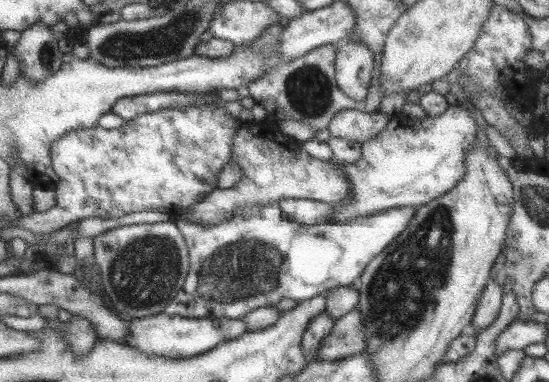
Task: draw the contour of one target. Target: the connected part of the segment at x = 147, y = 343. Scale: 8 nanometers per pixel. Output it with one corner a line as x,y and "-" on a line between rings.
167,312
131,320
131,333
125,344
152,355
191,358
213,351
219,345
235,340
250,332
245,319
189,319
185,316
170,316

